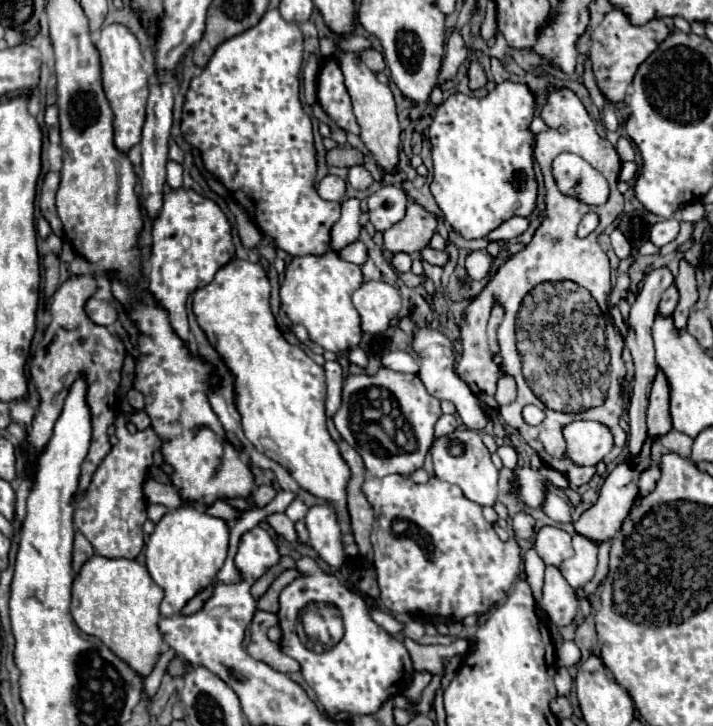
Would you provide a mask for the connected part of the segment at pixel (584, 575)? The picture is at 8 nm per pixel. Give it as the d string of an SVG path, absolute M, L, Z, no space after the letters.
M574 534L574 556L558 566L572 588L582 588L586 582L592 580L596 572L596 554L598 554L596 542L590 542L584 536Z

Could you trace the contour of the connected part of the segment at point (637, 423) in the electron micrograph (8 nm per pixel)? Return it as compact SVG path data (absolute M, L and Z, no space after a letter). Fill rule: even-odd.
M660 268L660 270L650 270L648 278L644 280L644 286L636 298L636 302L630 308L628 314L628 322L626 322L626 346L632 352L634 358L634 366L636 366L636 378L634 378L634 388L632 388L632 398L630 398L630 432L628 432L628 456L634 458L640 454L642 446L644 446L644 438L646 438L646 408L648 408L648 396L650 396L650 388L656 376L656 362L654 362L654 342L652 342L652 322L658 314L658 302L660 296L666 288L670 288L674 282L672 274L668 272L668 268Z

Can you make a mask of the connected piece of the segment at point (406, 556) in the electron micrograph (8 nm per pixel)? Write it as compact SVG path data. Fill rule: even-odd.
M368 474L362 490L372 504L378 522L374 538L374 568L380 586L380 600L390 612L444 616L460 622L470 614L486 612L494 604L504 602L522 570L520 546L514 540L502 542L492 524L484 520L482 506L464 498L456 484L434 476L426 484L416 484L410 476L402 474L390 474L384 478Z

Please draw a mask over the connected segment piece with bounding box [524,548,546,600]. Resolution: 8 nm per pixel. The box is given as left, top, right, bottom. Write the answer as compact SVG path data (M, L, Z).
M530 548L524 554L524 566L526 566L526 574L528 574L528 582L532 586L534 598L540 600L540 590L542 590L542 582L544 582L544 562L540 560L540 556L536 554L534 548Z

